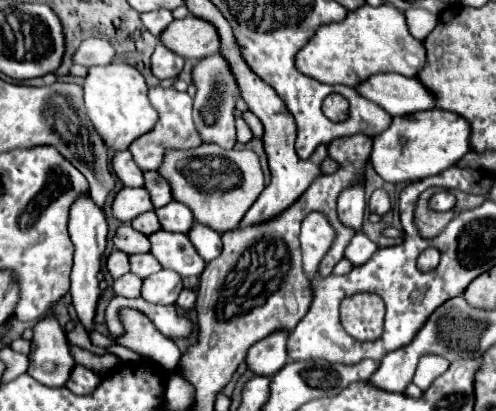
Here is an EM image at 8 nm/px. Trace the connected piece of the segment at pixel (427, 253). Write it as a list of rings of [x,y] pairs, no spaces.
[[[428,248],[418,256],[418,268],[422,272],[430,272],[440,262],[440,252],[436,248]]]

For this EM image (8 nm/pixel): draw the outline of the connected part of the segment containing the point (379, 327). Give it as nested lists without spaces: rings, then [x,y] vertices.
[[[375,293],[348,296],[340,304],[340,320],[344,330],[356,340],[376,340],[382,335],[385,304]]]

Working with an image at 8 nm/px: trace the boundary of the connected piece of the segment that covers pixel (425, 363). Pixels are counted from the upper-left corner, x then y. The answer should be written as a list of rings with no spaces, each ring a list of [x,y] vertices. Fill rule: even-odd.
[[[424,356],[414,374],[414,384],[422,388],[422,380],[436,380],[448,368],[448,360],[440,356]]]

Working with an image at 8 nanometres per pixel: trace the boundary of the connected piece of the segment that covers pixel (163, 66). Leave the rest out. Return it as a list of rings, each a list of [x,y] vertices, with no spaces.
[[[158,44],[152,54],[152,72],[160,78],[176,78],[184,68],[184,58],[168,50],[164,44]]]

